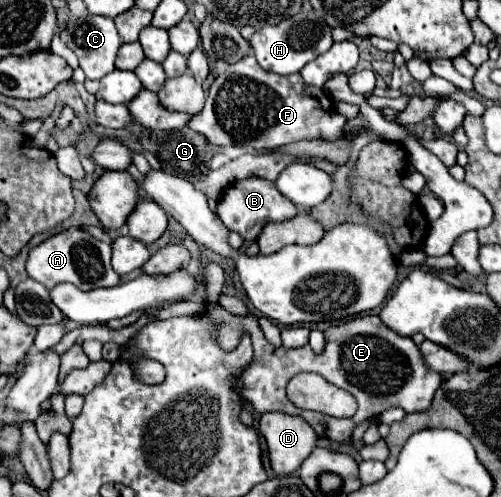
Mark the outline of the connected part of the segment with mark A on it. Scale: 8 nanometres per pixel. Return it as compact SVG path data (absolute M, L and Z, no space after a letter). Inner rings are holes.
M78 227L62 231L34 247L28 255L26 271L46 289L54 289L58 283L72 283L84 291L90 291L96 287L114 287L120 283L120 275L116 275L110 265L110 245L90 237Z

